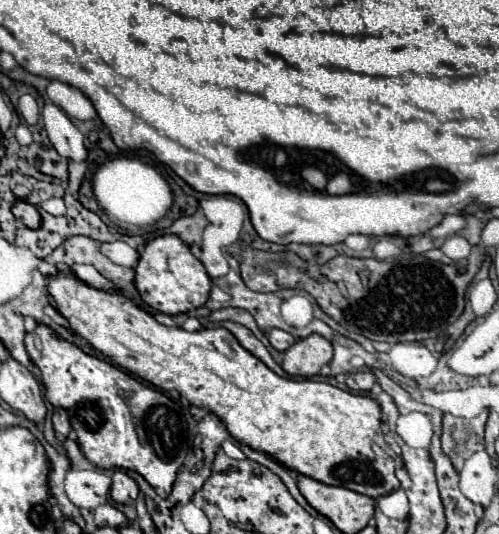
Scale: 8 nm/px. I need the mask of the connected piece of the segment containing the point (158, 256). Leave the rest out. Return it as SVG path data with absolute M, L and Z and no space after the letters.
M158 236L150 240L142 254L136 270L136 286L142 300L158 312L176 316L196 310L210 298L212 278L208 276L202 262L190 252L190 248L178 236Z

